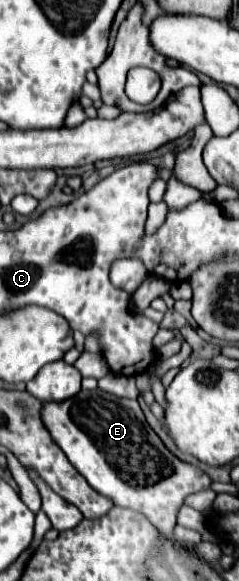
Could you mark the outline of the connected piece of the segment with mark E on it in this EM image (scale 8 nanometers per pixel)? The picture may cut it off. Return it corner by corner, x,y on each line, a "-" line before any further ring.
81,389
77,395
61,403
43,403
41,417
51,439
93,489
113,499
117,507
131,507
145,513
165,535
175,527
185,497
207,489
211,483
203,471
179,461
165,449
145,421
137,401
121,399
101,389

